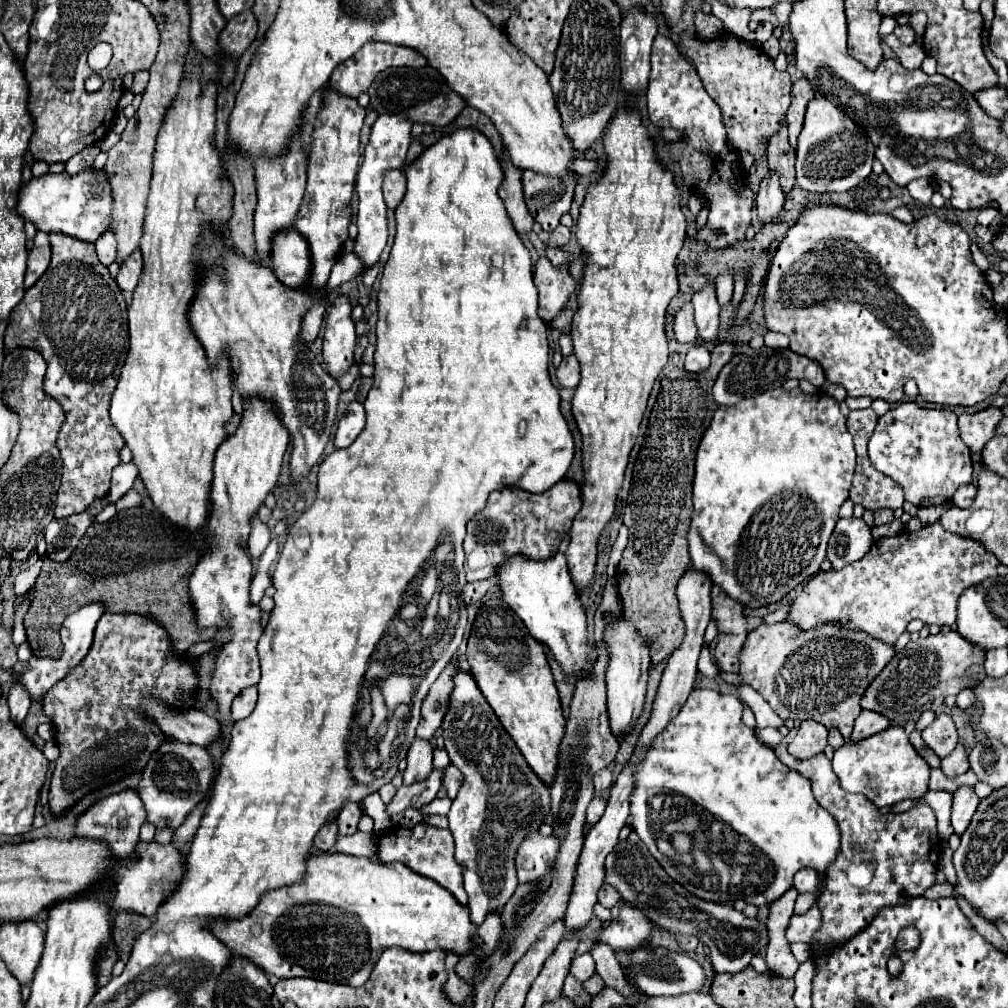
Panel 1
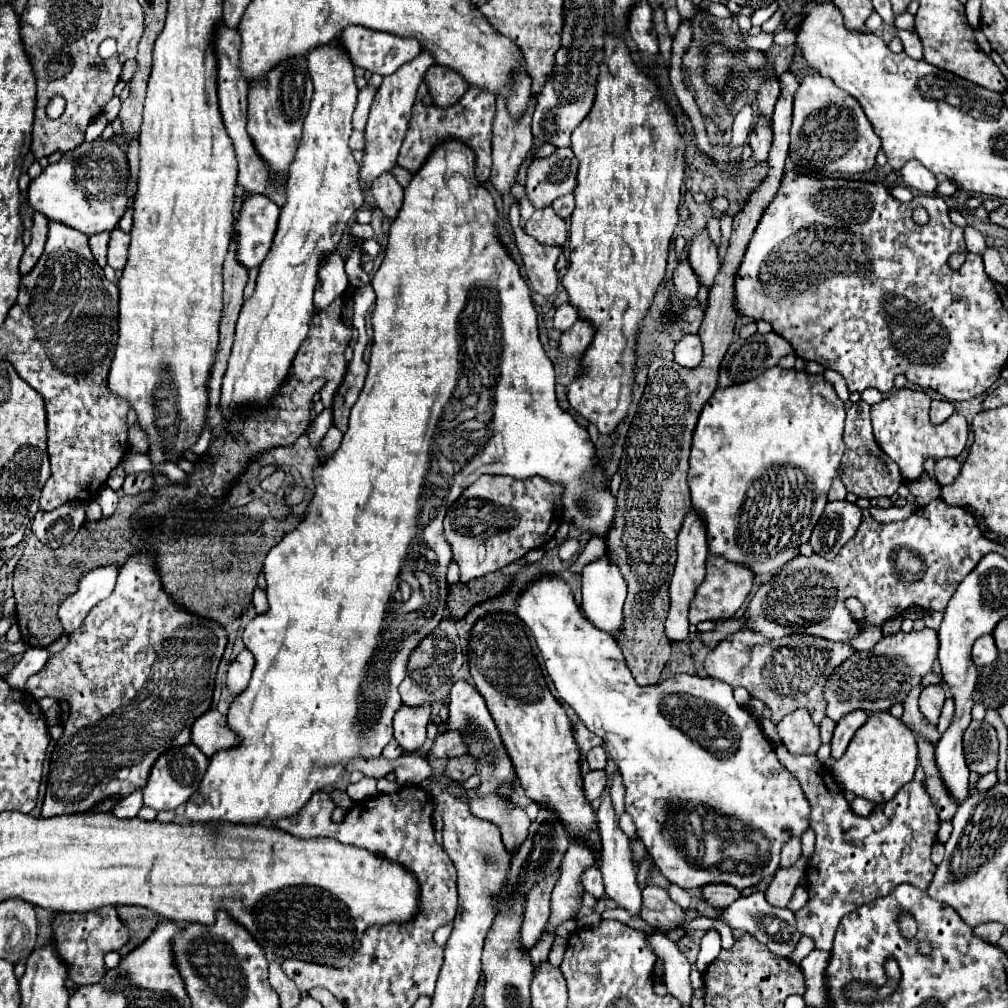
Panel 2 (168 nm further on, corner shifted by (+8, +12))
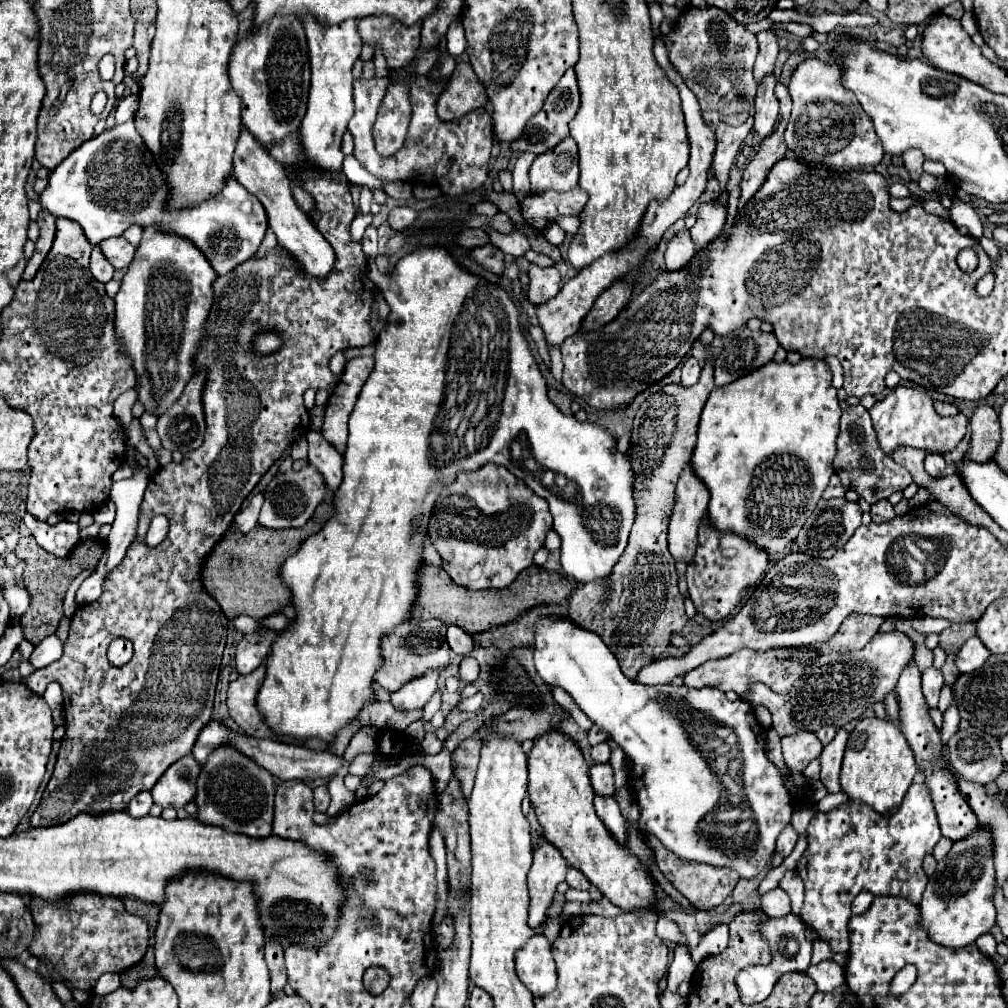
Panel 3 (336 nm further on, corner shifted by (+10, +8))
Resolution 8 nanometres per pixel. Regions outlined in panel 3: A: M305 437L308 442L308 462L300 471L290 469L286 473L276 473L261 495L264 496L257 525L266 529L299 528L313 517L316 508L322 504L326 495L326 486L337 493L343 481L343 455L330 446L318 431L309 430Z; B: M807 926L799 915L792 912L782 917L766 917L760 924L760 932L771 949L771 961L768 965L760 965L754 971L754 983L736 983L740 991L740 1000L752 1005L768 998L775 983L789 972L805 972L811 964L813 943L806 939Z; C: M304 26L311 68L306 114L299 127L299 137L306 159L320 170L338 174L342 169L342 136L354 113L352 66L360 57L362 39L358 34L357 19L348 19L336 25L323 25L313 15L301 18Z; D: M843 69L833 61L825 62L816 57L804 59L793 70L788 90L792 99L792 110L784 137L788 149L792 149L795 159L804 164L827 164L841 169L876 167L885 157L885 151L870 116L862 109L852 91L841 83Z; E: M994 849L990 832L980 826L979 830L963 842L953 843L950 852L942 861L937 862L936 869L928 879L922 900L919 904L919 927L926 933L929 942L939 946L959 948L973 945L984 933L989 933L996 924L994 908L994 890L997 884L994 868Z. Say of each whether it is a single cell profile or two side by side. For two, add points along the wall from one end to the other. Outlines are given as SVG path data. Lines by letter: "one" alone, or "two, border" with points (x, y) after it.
A: two, border (309, 464), (321, 474), (327, 485)
B: one
C: one
D: one
E: one

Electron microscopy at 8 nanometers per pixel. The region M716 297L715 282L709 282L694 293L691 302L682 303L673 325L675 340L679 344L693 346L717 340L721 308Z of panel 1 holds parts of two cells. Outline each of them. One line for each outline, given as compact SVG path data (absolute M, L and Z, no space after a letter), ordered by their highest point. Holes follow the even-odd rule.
M715 282L706 283L705 287L701 287L692 296L691 302L693 310L695 310L695 321L700 343L714 342L720 334L718 314L721 308L716 301L716 297Z
M692 302L682 303L682 308L676 313L673 328L675 340L679 344L693 346L700 343Z

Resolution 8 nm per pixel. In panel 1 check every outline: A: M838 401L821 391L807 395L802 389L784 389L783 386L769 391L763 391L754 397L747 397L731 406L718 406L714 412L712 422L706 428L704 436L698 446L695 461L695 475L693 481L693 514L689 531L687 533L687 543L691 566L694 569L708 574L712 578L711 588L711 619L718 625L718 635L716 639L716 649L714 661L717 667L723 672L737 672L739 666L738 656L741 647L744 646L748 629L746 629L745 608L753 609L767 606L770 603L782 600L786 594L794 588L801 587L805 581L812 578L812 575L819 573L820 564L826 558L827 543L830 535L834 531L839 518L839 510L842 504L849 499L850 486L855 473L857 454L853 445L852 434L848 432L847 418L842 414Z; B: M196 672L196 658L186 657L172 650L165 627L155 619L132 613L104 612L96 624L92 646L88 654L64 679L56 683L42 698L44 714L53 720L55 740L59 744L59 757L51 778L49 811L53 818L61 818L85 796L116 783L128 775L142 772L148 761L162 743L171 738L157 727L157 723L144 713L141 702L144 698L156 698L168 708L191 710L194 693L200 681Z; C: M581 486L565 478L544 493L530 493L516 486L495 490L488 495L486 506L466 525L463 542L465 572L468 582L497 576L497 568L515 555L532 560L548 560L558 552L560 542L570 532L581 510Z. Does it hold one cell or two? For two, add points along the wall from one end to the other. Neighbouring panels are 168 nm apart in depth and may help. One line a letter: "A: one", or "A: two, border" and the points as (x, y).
A: two, border (713, 584), (718, 585), (745, 607)
B: one
C: one

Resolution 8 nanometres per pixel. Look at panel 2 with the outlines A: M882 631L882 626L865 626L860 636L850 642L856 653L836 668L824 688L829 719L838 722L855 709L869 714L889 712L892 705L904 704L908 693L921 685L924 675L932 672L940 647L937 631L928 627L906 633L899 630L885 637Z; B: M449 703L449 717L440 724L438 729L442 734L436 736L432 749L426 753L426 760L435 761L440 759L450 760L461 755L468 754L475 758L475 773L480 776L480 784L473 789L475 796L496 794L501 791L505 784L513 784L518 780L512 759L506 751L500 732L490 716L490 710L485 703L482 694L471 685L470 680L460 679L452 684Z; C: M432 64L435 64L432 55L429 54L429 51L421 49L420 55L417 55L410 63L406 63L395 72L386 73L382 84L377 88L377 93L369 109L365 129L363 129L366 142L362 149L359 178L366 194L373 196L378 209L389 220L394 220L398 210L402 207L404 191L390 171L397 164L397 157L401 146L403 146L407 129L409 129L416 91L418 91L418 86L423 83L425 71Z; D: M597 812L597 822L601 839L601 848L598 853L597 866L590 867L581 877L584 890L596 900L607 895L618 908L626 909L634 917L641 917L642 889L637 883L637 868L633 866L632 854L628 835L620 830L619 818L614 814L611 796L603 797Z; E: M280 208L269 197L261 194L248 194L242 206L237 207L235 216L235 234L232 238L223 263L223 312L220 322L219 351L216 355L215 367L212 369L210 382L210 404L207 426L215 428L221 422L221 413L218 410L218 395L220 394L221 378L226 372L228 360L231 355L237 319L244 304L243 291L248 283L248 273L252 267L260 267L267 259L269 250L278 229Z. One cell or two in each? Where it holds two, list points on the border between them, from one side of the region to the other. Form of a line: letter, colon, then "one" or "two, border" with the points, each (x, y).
A: two, border (882, 635), (870, 648), (857, 650)
B: two, border (442, 733), (449, 730), (457, 730), (462, 735), (467, 753)
C: two, border (389, 172), (380, 174), (372, 182), (369, 193)
D: two, border (597, 866), (602, 880), (606, 894)
E: two, border (234, 237), (238, 242), (238, 259), (247, 269)

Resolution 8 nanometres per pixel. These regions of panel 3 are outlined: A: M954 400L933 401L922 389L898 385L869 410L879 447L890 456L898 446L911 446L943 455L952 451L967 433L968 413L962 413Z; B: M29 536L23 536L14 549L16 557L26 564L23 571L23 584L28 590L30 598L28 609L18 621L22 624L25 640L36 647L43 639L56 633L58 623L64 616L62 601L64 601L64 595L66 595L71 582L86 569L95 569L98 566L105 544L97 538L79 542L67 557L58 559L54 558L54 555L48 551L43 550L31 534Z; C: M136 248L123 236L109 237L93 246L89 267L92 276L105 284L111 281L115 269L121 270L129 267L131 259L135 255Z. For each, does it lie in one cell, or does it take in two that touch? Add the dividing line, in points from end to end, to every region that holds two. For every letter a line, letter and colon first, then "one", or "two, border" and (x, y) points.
A: two, border (933, 401), (934, 409), (943, 415), (952, 415), (958, 409)
B: one
C: two, border (97, 246), (103, 256), (115, 268)

